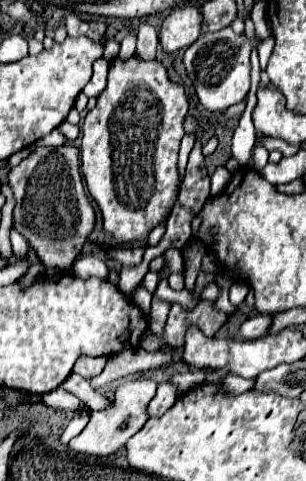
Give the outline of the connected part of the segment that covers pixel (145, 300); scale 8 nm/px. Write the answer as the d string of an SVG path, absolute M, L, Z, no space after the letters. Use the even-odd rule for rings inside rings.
M137 289L137 293L135 293L135 305L143 311L143 313L149 313L149 309L151 309L151 299L153 299L153 293L149 293L149 291L145 291L145 289Z

